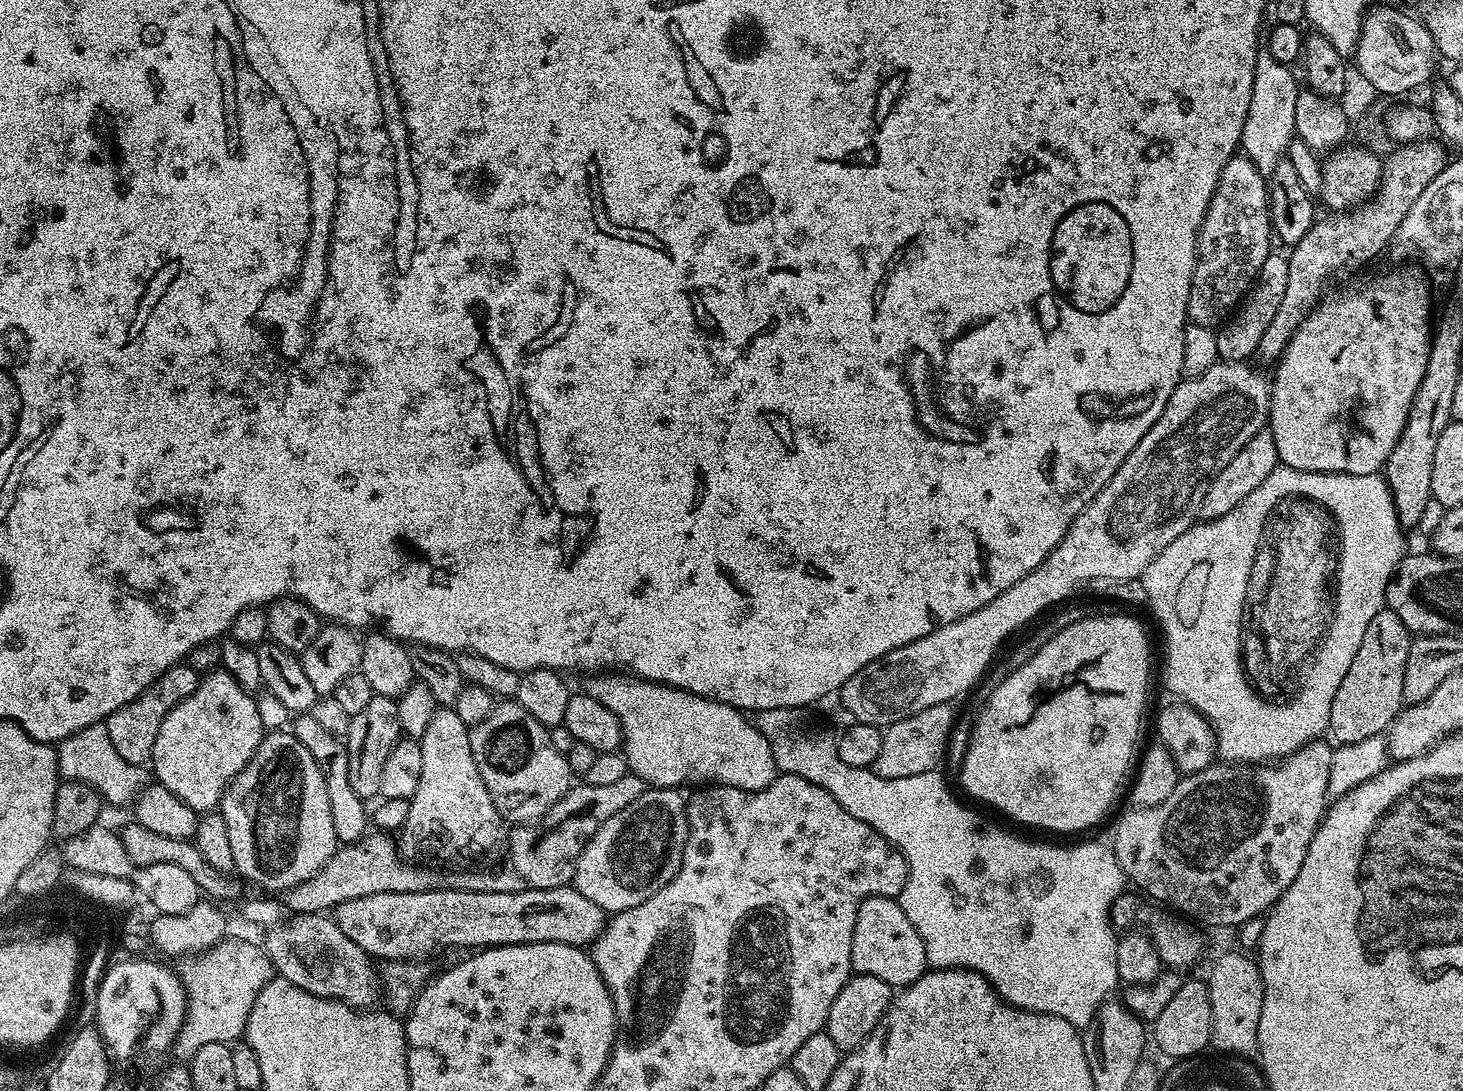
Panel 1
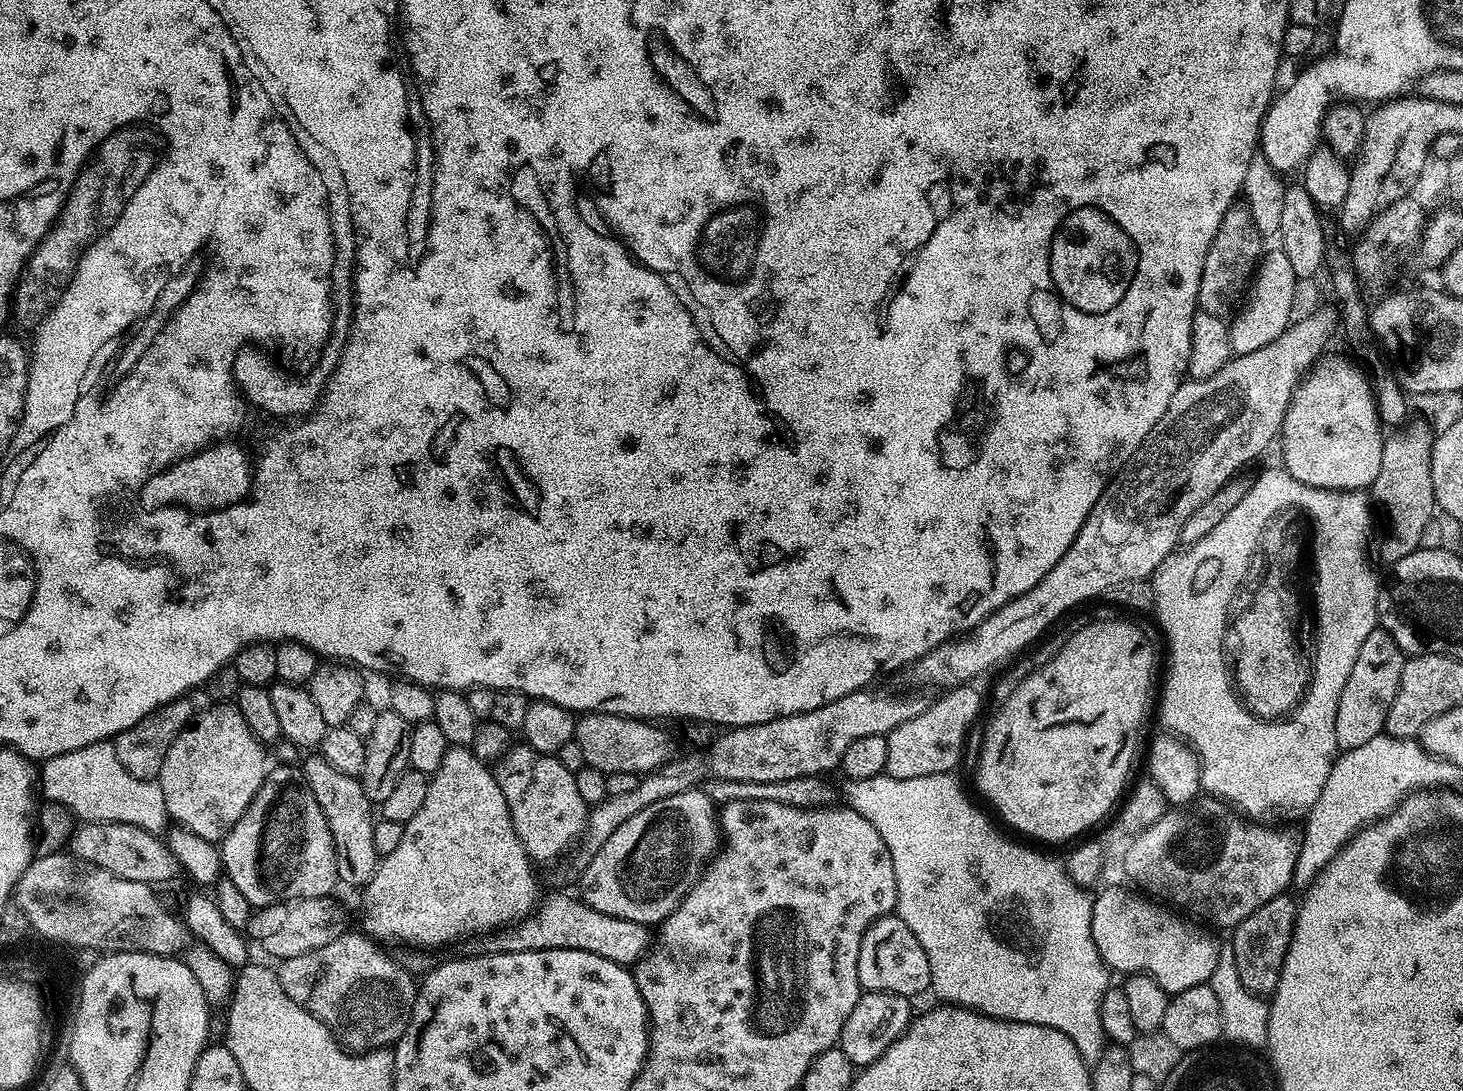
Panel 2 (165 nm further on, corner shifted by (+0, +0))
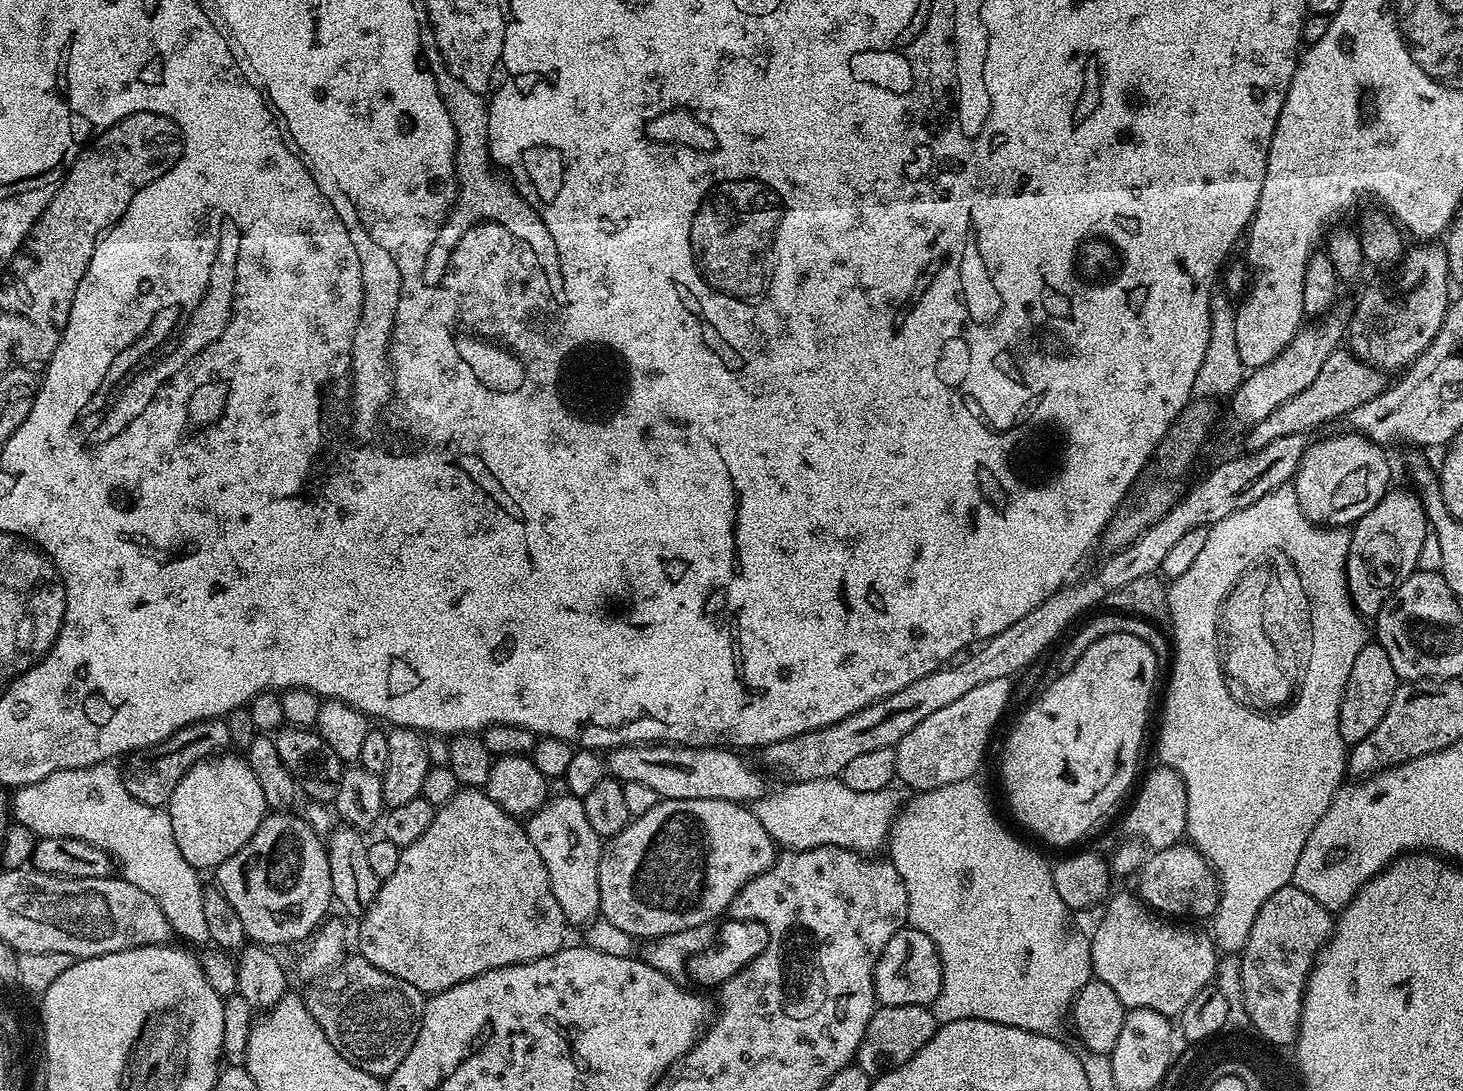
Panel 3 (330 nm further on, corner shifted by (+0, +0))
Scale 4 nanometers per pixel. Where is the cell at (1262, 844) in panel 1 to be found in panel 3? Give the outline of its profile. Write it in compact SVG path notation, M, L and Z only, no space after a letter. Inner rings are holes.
M1181 842L1169 848L1153 851L1145 859L1143 866L1140 867L1138 873L1139 880L1139 899L1143 900L1149 908L1163 914L1165 917L1184 918L1180 916L1193 916L1196 920L1206 919L1205 921L1215 917L1216 908L1220 904L1220 882L1216 879L1216 872L1212 865L1208 863L1208 859L1191 843Z

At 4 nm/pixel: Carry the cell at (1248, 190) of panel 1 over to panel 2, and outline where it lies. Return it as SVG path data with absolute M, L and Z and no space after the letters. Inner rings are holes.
M1234 206L1222 220L1218 234L1214 234L1214 242L1210 242L1210 250L1206 254L1206 262L1202 266L1202 282L1198 290L1199 311L1215 316L1231 317L1238 305L1245 299L1250 281L1260 263L1262 235L1251 220L1251 214L1244 206Z

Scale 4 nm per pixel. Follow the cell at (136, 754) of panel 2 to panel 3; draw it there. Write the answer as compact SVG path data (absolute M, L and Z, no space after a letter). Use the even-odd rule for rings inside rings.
M224 718L219 720L199 720L188 724L182 730L178 730L170 738L166 738L161 744L155 744L152 748L141 748L139 752L131 753L127 757L128 768L123 769L124 785L138 802L146 806L164 808L168 799L174 794L174 786L182 782L182 778L199 760L207 760L209 756L215 756L225 751L224 747L232 744L230 731Z

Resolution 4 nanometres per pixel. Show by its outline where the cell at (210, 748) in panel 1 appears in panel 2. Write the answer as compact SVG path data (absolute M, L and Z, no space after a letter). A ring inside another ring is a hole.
M217 703L215 706L196 717L194 723L185 728L178 738L166 750L166 762L162 762L162 770L158 783L162 790L162 798L166 798L166 810L169 817L179 827L198 834L198 838L206 838L213 842L223 841L228 831L246 814L250 802L258 794L262 782L268 777L269 749L261 744L255 734L246 726L246 718L242 718L240 709L231 703Z

